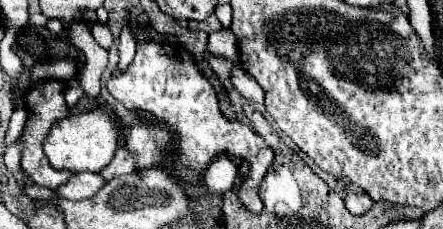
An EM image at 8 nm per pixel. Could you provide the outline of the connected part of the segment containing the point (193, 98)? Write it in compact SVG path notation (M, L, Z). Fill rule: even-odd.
M176 42L138 44L136 58L132 60L132 64L126 68L124 74L110 76L106 80L106 88L128 110L148 110L158 120L170 126L170 130L178 136L172 150L174 168L178 170L180 178L190 184L198 184L200 172L212 162L216 154L228 152L244 160L250 160L252 170L250 176L244 180L244 188L238 190L238 196L248 210L262 212L264 204L258 196L258 190L266 170L272 166L274 154L266 146L266 142L258 134L254 134L248 126L240 122L228 122L222 116L214 88L200 74L200 70L194 64L194 58L180 44Z

